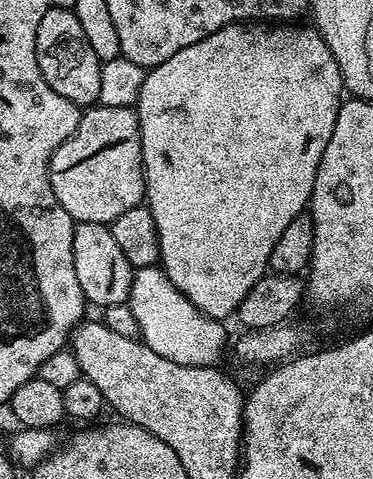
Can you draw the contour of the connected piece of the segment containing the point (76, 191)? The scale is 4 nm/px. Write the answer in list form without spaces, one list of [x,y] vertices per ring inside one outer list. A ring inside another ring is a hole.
[[[100,103],[86,108],[73,135],[53,152],[49,160],[49,178],[55,199],[72,215],[74,222],[90,221],[109,225],[123,211],[145,201],[145,164],[141,158],[141,128],[130,107],[107,107]]]

